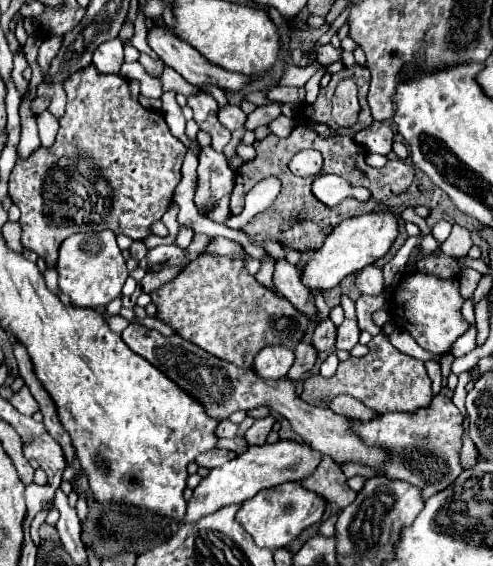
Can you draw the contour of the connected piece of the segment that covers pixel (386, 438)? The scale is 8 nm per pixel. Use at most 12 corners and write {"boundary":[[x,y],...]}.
{"boundary":[[444,394],[416,412],[352,420],[386,452],[380,474],[422,500],[462,472],[464,416]]}

